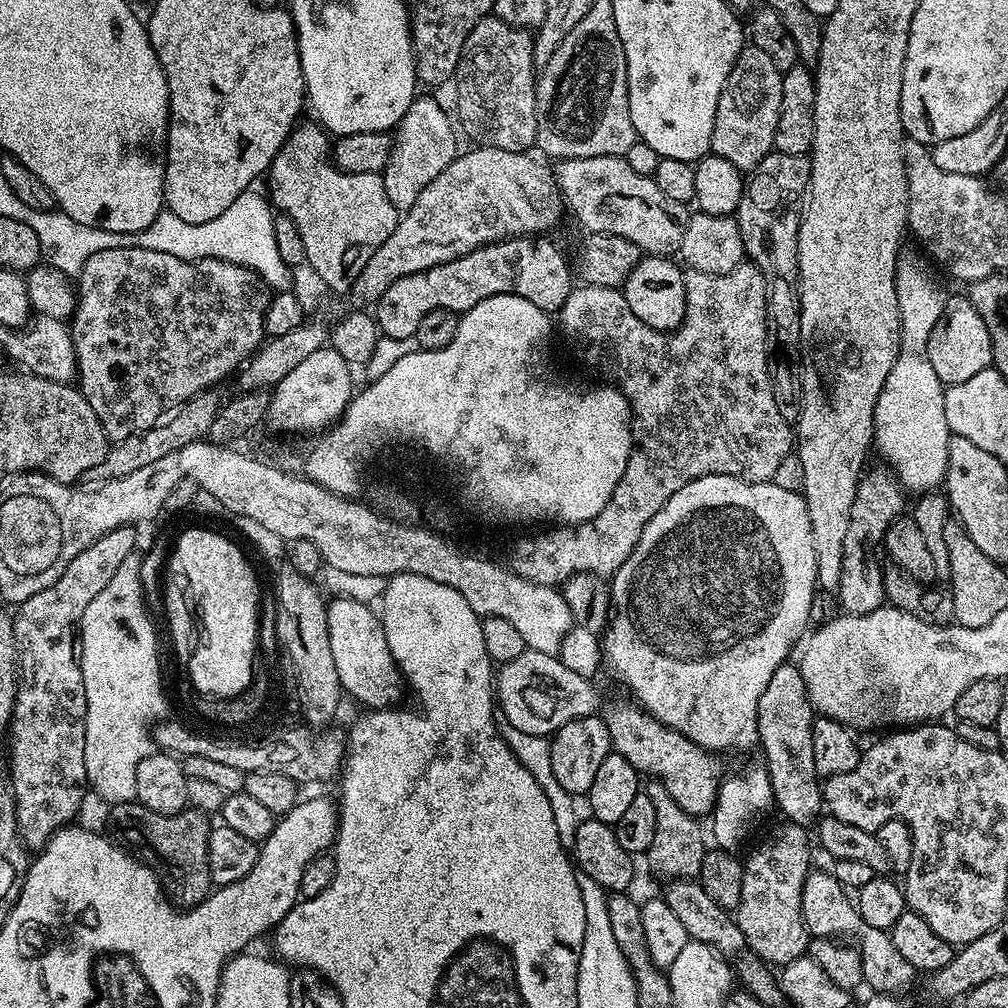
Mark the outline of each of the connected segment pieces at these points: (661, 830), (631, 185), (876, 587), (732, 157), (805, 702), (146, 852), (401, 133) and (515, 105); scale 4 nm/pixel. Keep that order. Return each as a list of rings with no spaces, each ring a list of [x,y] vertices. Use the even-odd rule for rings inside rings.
[[[649,779],[646,784],[646,791],[650,802],[654,802],[654,810],[658,817],[656,829],[654,830],[654,842],[650,842],[646,853],[648,859],[648,868],[656,876],[661,876],[664,882],[674,880],[691,880],[699,877],[700,867],[702,866],[702,858],[706,851],[704,845],[704,836],[706,840],[706,832],[700,829],[701,821],[697,817],[686,814],[686,810],[682,810],[682,806],[678,806],[678,802],[674,800],[666,790],[666,786],[662,786],[658,780]]]
[[[599,156],[598,158],[570,158],[561,160],[555,165],[554,175],[556,184],[560,188],[563,203],[580,219],[580,224],[589,233],[605,232],[606,234],[618,234],[634,246],[638,246],[641,253],[650,256],[671,257],[679,253],[682,246],[682,234],[686,234],[686,222],[690,212],[687,207],[674,198],[666,198],[662,190],[658,190],[655,179],[651,176],[634,174],[630,170],[630,162],[622,156]]]
[[[891,471],[872,472],[861,475],[860,485],[854,494],[854,506],[850,506],[850,526],[846,530],[846,542],[842,546],[842,574],[835,595],[840,596],[840,604],[845,613],[866,616],[878,610],[885,603],[884,569],[880,564],[882,545],[886,530],[892,521],[901,515],[905,489]]]
[[[749,43],[741,50],[718,98],[711,155],[734,162],[734,166],[747,174],[773,151],[778,114],[782,110],[783,77],[780,68],[774,66],[773,60],[763,50],[758,50],[758,46]]]
[[[792,662],[778,666],[770,682],[766,682],[762,698],[758,698],[758,748],[764,751],[763,763],[768,770],[774,804],[778,812],[780,808],[785,821],[805,826],[815,825],[825,807],[822,777],[816,773],[814,766],[813,719],[814,709],[808,697],[806,682],[802,682],[799,667]]]
[[[117,804],[111,809],[116,820],[124,820],[123,843],[138,853],[139,859],[147,864],[160,878],[164,891],[173,904],[181,909],[201,904],[213,891],[208,861],[209,817],[194,807],[183,808],[178,814],[154,814],[142,805]]]
[[[417,95],[412,105],[406,110],[400,123],[394,129],[394,143],[388,164],[382,173],[384,178],[384,193],[390,198],[393,209],[403,214],[418,202],[418,194],[450,166],[450,162],[456,159],[458,147],[456,148],[456,136],[452,133],[454,120],[444,113],[444,108],[432,96]]]
[[[494,15],[485,16],[468,32],[456,67],[455,115],[459,127],[461,124],[477,145],[528,152],[536,142],[537,79],[532,63],[532,36]]]

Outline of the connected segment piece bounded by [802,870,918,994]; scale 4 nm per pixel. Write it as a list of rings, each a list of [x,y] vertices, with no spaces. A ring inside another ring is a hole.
[[[809,871],[802,890],[802,914],[804,924],[813,937],[856,940],[852,942],[862,958],[864,984],[872,987],[873,993],[900,994],[903,993],[903,988],[911,986],[912,979],[917,979],[916,968],[910,966],[910,962],[906,962],[906,958],[902,958],[902,954],[898,954],[891,935],[883,928],[866,926],[866,922],[860,917],[853,897],[837,882],[831,871]],[[844,936],[849,936],[849,938]]]

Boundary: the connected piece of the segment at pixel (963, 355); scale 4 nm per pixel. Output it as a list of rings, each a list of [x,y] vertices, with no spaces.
[[[967,295],[952,296],[949,300],[947,297],[943,301],[938,322],[934,322],[934,330],[930,330],[928,357],[930,366],[934,366],[934,374],[938,374],[940,383],[945,386],[966,382],[974,378],[974,374],[992,367],[990,330],[986,330],[982,314],[974,310]]]

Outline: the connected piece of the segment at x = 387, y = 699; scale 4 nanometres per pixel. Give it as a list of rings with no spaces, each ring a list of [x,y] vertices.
[[[339,597],[333,599],[328,606],[328,629],[330,630],[330,651],[334,654],[334,667],[338,669],[338,678],[340,679],[340,687],[345,693],[348,692],[360,704],[365,704],[363,707],[368,710],[375,710],[378,708],[387,708],[389,706],[396,706],[401,703],[400,695],[406,692],[406,681],[400,674],[400,667],[394,662],[394,654],[390,654],[390,642],[386,642],[386,634],[384,633],[384,622],[379,615],[372,613],[373,609],[362,602],[352,601],[348,597]]]

